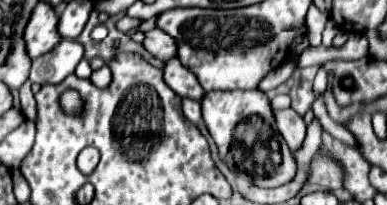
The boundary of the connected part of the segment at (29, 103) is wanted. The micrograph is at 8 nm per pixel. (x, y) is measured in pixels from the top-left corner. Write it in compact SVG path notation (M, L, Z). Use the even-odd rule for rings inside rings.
M24 83L20 87L20 103L22 103L22 113L26 119L34 121L36 119L36 101L34 101L34 93L30 89L30 83Z

